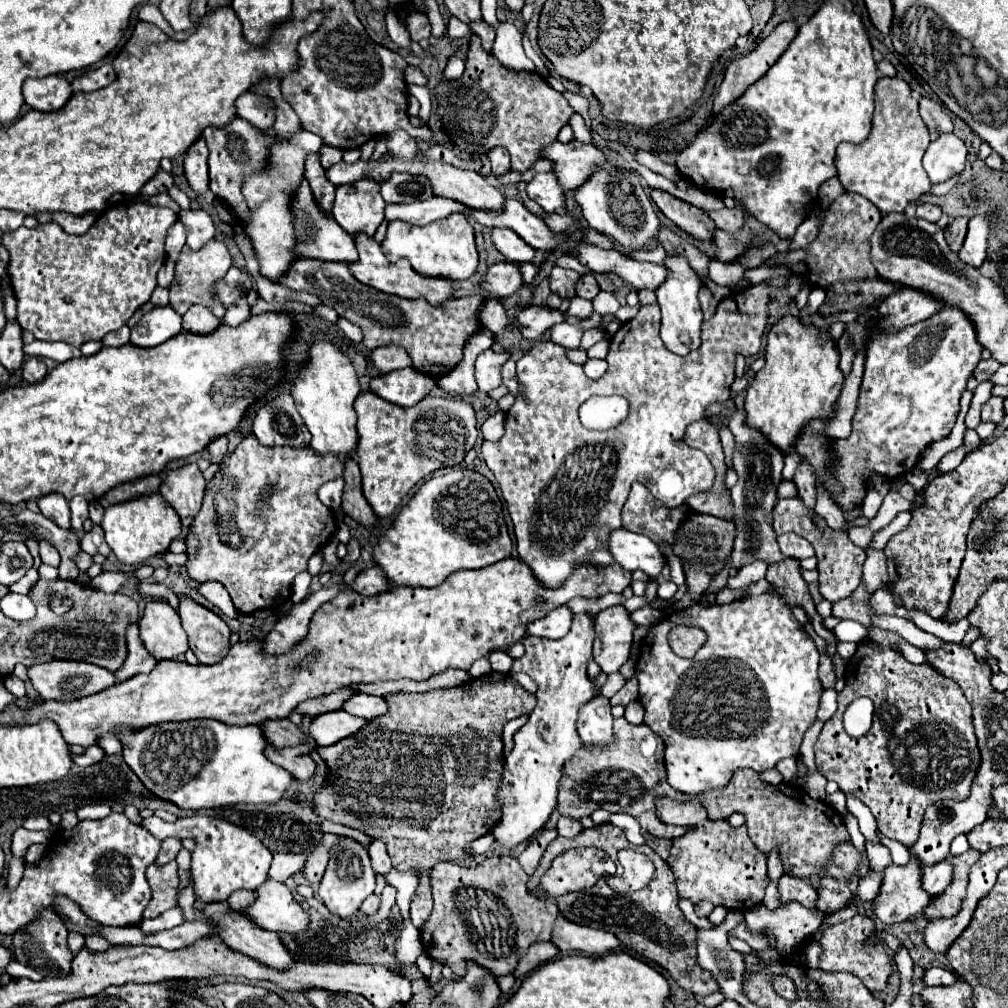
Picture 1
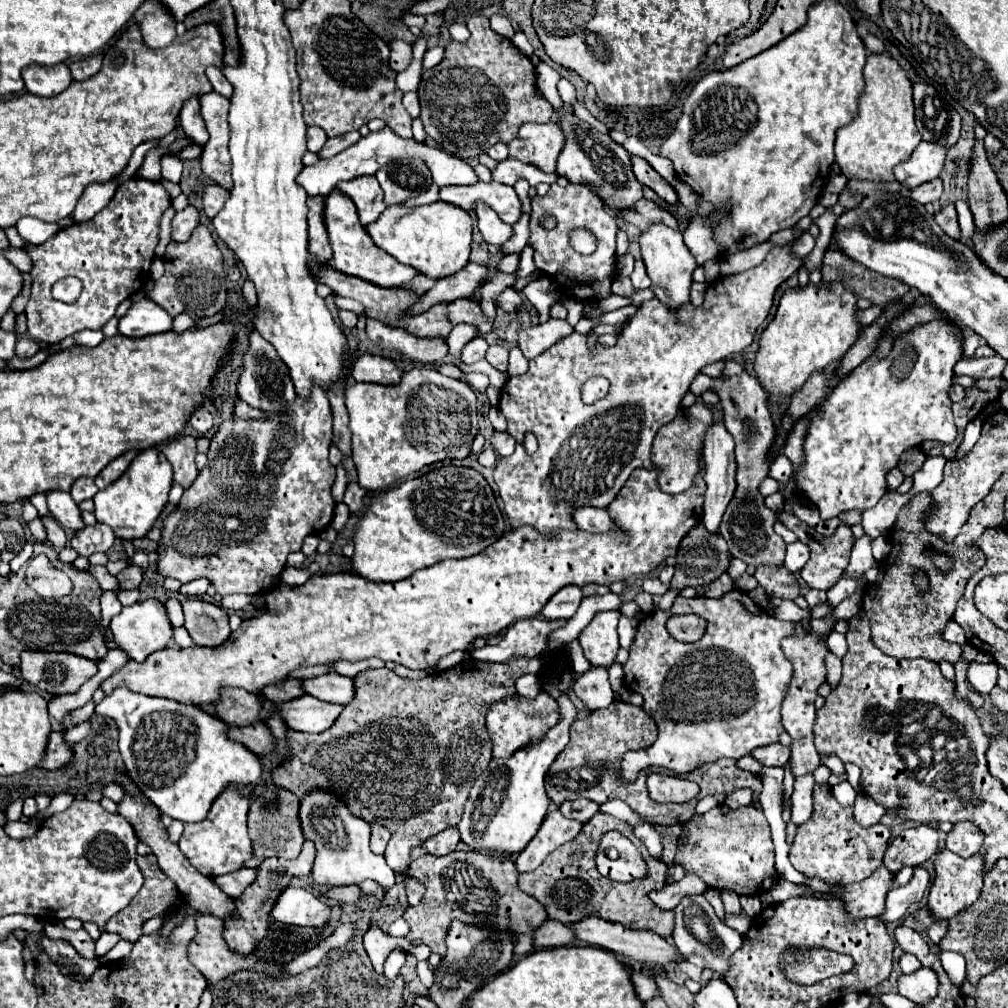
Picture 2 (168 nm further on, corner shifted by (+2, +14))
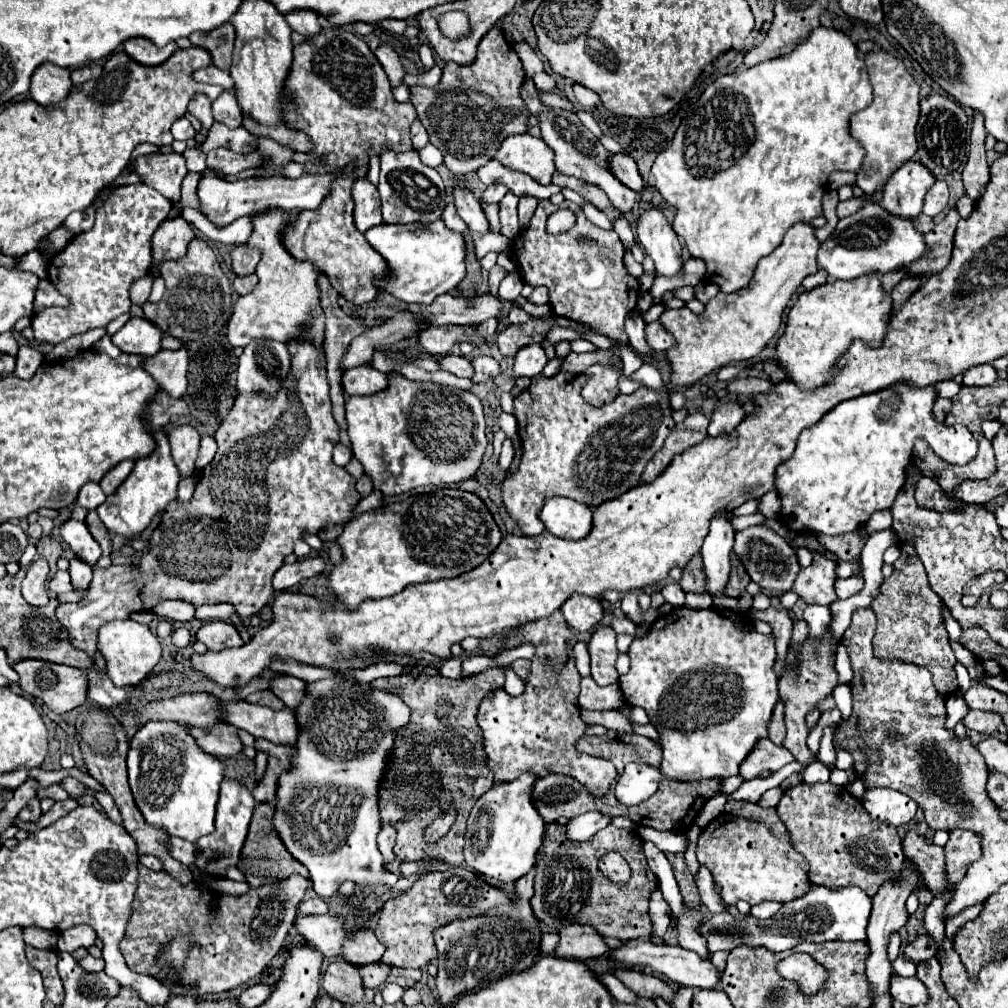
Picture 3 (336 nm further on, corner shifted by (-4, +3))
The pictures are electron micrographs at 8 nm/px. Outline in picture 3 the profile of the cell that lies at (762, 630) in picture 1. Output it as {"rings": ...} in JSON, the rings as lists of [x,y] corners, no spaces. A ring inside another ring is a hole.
{"rings":[[[673,608],[671,618],[659,616],[647,636],[629,646],[631,668],[619,676],[623,698],[647,712],[657,728],[663,748],[661,768],[627,764],[615,786],[617,800],[625,806],[651,798],[663,776],[675,780],[725,778],[739,774],[739,764],[755,742],[767,736],[767,724],[779,700],[773,672],[775,640],[757,634],[751,622],[731,622],[727,616],[705,608]]]}

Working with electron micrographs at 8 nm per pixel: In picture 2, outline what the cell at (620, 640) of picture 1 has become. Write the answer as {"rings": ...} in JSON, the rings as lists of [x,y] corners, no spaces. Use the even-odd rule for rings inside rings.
{"rings":[[[601,611],[579,635],[579,643],[585,651],[585,657],[595,667],[609,667],[615,661],[615,655],[619,651],[619,617],[619,611]]]}

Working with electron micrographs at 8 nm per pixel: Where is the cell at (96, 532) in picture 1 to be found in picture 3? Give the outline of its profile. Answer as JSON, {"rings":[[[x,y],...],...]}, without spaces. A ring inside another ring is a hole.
{"rings":[[[71,558],[69,574],[71,574],[71,584],[73,584],[75,592],[81,592],[81,590],[85,590],[89,586],[91,576],[93,576],[93,570],[87,564],[79,564],[77,558]]]}

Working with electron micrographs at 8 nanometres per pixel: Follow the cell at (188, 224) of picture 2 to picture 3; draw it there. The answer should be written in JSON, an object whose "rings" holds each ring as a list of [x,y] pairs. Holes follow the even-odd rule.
{"rings":[[[181,216],[167,218],[151,236],[153,266],[159,266],[167,260],[183,258],[193,238],[195,238],[193,228]]]}

